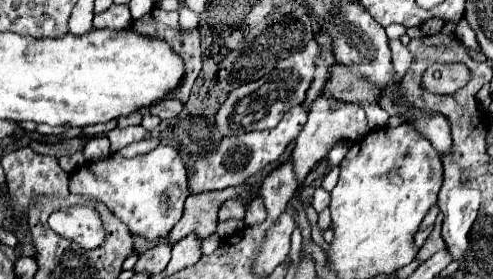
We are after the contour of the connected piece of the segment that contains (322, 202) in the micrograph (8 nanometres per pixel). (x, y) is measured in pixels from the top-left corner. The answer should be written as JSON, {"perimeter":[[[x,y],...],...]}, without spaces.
{"perimeter":[[[316,187],[314,199],[312,199],[312,207],[316,209],[316,213],[320,213],[320,211],[330,207],[330,193],[324,187]]]}

